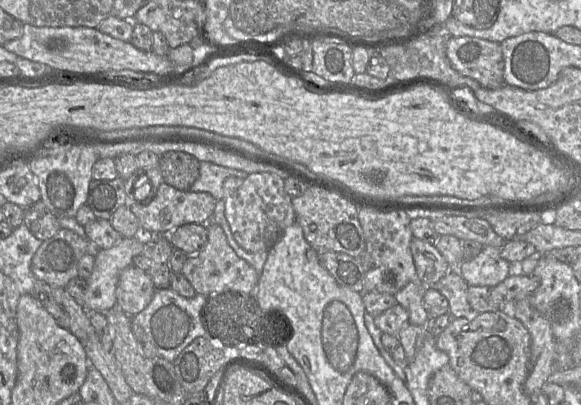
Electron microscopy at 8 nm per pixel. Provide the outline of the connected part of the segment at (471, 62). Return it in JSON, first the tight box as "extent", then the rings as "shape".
{"extent":[446,36,506,89],"shape":[[[452,36],[446,45],[446,56],[454,70],[478,81],[482,87],[496,89],[506,85],[500,43]]]}

